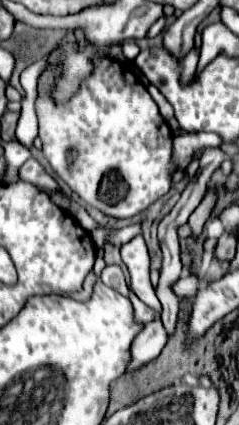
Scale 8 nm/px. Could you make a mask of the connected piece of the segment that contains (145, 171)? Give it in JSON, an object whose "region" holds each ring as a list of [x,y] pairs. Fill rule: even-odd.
{"region":[[[103,58],[95,72],[81,84],[81,90],[63,106],[57,106],[49,96],[39,96],[35,102],[39,116],[39,138],[43,142],[43,154],[49,160],[53,172],[83,200],[85,204],[101,210],[113,218],[133,218],[145,212],[151,204],[163,198],[171,190],[171,176],[179,170],[173,158],[173,132],[161,118],[157,104],[147,88],[135,78],[135,74],[117,60]],[[117,170],[127,184],[123,194],[119,190],[101,190],[101,180],[107,172]]]}

